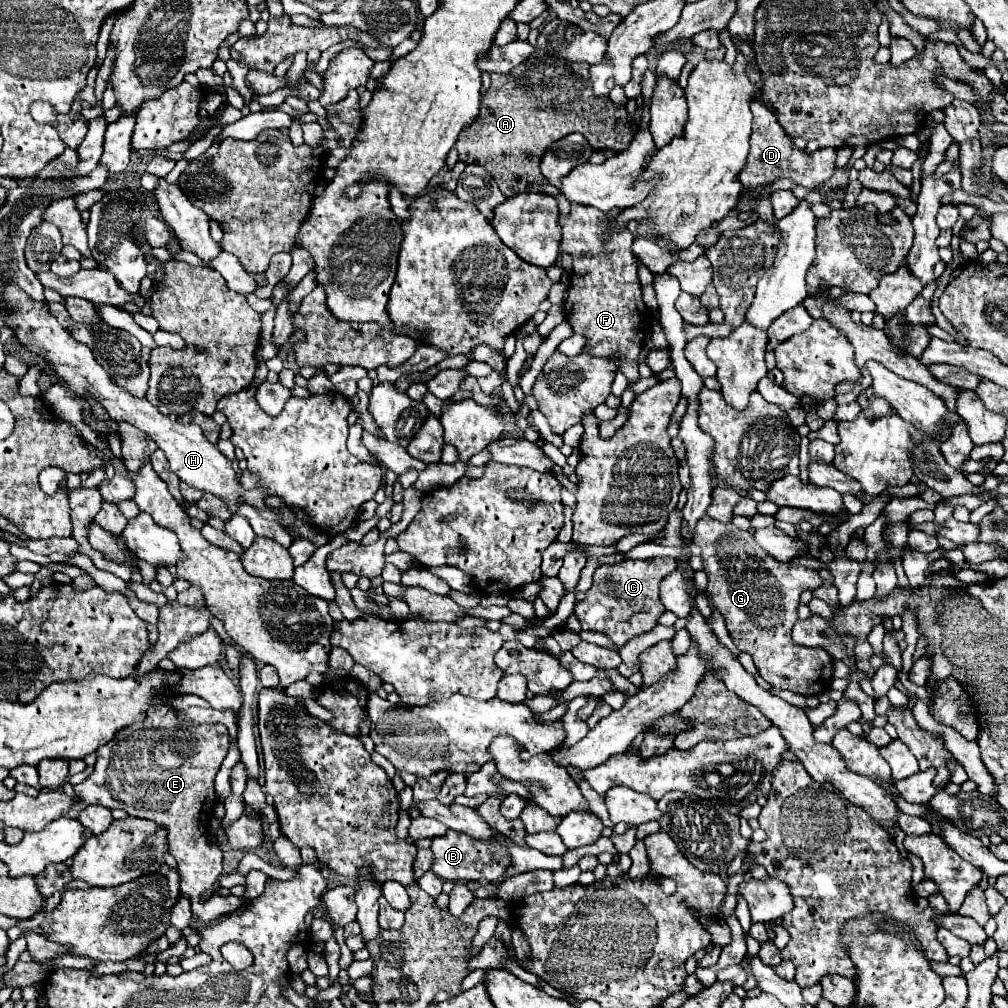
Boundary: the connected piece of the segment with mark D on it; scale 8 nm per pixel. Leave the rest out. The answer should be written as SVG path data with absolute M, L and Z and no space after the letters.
M753 100L751 112L753 112L751 150L747 156L747 164L743 166L743 170L737 176L737 180L745 188L757 188L763 184L771 184L777 178L791 178L797 186L813 190L833 176L833 172L835 172L835 150L833 148L819 148L817 152L807 154L805 150L799 150L791 144L785 130L781 130L777 116L773 112L769 112L761 102Z

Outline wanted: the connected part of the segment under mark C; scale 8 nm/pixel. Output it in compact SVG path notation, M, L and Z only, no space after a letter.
M675 558L627 560L615 566L599 566L593 574L593 586L587 598L577 606L583 630L607 634L615 644L625 644L633 636L645 634L657 626L665 608L659 602L659 582L675 570Z

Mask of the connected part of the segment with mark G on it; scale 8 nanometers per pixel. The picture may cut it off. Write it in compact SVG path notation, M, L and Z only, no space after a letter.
M709 516L697 522L693 542L703 550L703 564L709 576L707 594L725 618L733 644L753 656L763 680L767 680L773 688L791 690L801 696L823 694L829 690L829 682L833 678L833 658L829 658L829 654L821 648L797 646L791 640L793 624L799 620L799 596L805 590L821 586L823 578L819 572L769 558L761 546L757 546L751 530L743 532L733 524L723 524Z

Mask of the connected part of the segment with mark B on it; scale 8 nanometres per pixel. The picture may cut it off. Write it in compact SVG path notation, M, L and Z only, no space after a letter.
M449 830L441 838L433 838L431 842L431 852L433 852L433 872L441 880L479 880L485 878L487 882L497 880L499 876L505 874L505 868L509 866L509 854L507 848L501 846L497 840L475 840L463 832L453 832Z

